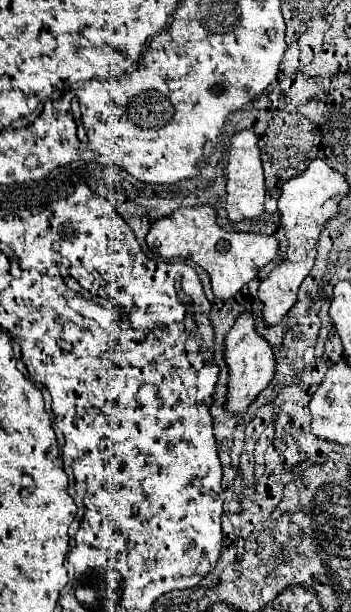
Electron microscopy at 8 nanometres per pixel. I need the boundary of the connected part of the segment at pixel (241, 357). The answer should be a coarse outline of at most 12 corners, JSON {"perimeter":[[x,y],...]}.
{"perimeter":[[243,312],[225,336],[225,410],[241,414],[275,372],[273,350]]}

